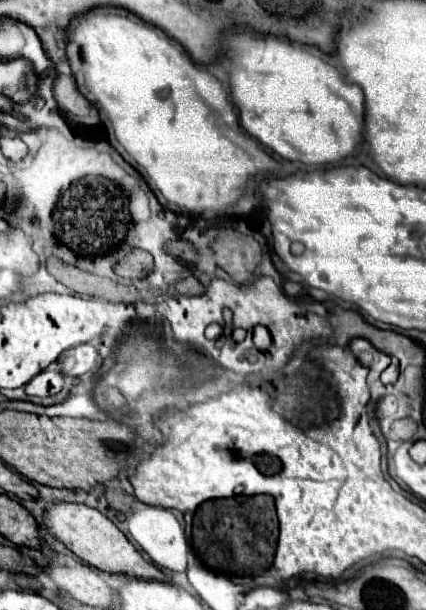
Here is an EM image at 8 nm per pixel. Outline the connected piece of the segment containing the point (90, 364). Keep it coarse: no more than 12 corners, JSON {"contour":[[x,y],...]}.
{"contour":[[79,345],[59,359],[65,375],[89,373],[99,361],[95,345]]}

